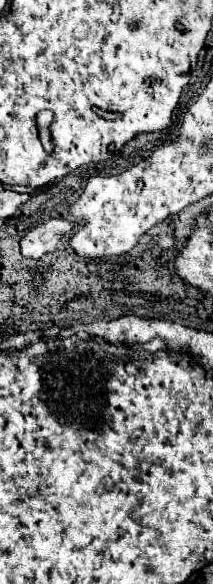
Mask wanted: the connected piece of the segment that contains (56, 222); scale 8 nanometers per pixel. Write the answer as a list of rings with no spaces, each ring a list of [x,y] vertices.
[[[47,219],[41,225],[29,229],[21,239],[21,255],[27,259],[39,259],[41,255],[55,251],[61,237],[73,229],[73,223],[67,219]]]

